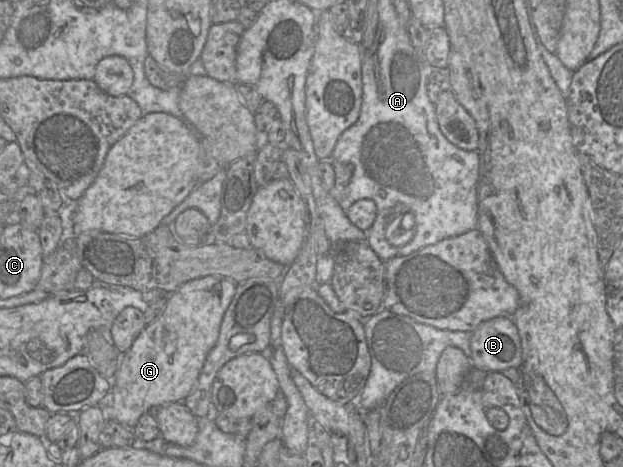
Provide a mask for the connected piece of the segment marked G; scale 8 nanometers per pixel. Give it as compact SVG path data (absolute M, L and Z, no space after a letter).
M223 275L195 278L182 284L174 292L169 292L163 313L153 323L145 326L125 353L115 375L108 379L114 395L114 403L108 409L108 419L114 419L133 429L141 415L151 407L183 402L194 389L207 354L217 342L223 316L235 292L236 282Z

